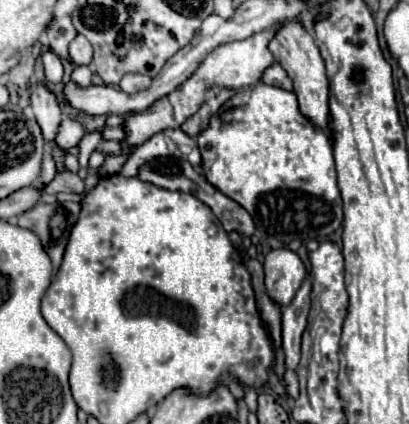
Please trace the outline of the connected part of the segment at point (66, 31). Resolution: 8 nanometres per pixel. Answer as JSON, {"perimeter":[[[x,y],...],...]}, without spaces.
{"perimeter":[[[70,16],[54,18],[52,24],[48,26],[46,34],[48,34],[48,40],[50,40],[50,50],[52,50],[58,58],[72,62],[72,60],[68,58],[68,44],[70,44],[70,42],[76,38],[76,34],[78,34],[76,28],[72,26],[72,18],[70,18]]]}

